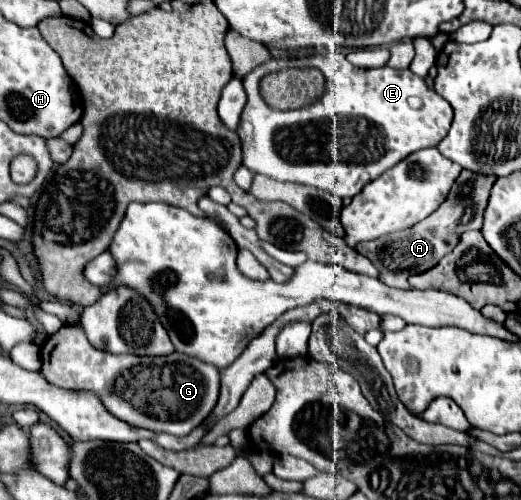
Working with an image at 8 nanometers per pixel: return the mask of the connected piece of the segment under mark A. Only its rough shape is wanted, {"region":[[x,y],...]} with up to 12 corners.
{"region":[[462,170],[446,202],[358,252],[424,272],[482,228],[496,176]]}

